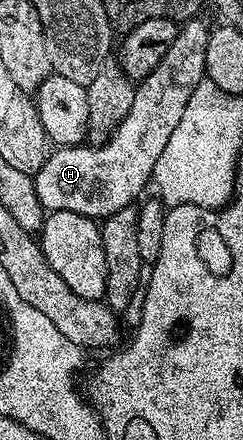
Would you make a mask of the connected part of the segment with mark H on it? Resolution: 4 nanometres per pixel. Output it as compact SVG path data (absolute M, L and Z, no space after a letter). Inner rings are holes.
M192 20L179 26L179 34L169 46L169 52L165 52L161 62L136 85L129 116L125 116L123 123L103 145L60 146L48 153L45 164L33 176L37 200L41 200L44 211L77 212L86 218L102 220L113 216L113 212L121 212L121 208L132 205L140 197L138 194L149 186L157 159L161 157L165 144L169 144L169 136L173 136L173 128L177 128L177 123L185 112L185 104L189 104L189 96L193 96L197 84L205 81L205 44L209 26L199 21Z

